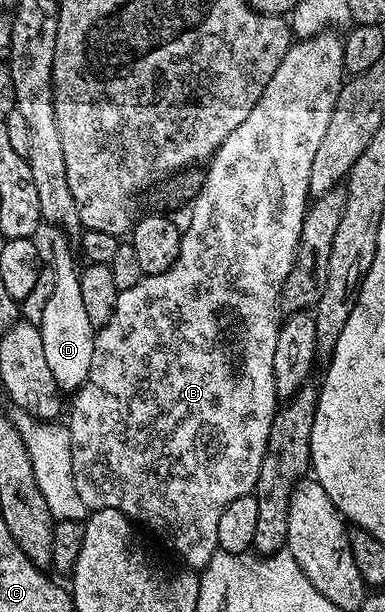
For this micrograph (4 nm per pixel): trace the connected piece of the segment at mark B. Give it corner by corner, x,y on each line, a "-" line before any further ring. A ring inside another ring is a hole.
323,32
317,34
315,38
303,38
291,45
290,51
284,56
284,60
280,60
276,72
272,72
272,80
268,80
268,84
264,88
260,100
256,100
256,108
252,108
252,112
248,112
244,124
240,124
240,128
236,128
236,132
232,132
232,136
228,136
228,140
224,140
224,144
220,144
220,148
214,153
213,158
210,159
208,165
205,167
205,170
207,169
206,183
203,184
202,191
195,196
194,202
192,201
192,205
190,206
192,220
190,221
190,227
182,231
180,256
176,260
176,264
172,264
172,268
168,268
168,272
164,272
163,274
148,274
143,276
140,284
136,284
136,288
118,291
118,299
116,300
116,308
112,312
112,320
108,320
108,324
97,327
94,336
94,347
92,348
92,368
88,368
88,380
73,395
74,407
70,410
70,422
68,421
70,447
72,448
72,480
76,480
76,492
80,492
80,500
84,500
87,511
99,510
100,508
116,508
120,512
124,512
130,517
131,522
141,524
143,527
146,525
148,529
155,530
160,537
167,538
170,541
171,548
186,561
183,563
195,572
205,570
209,561
212,560
213,554
219,551
218,541
216,540
216,527
220,525
220,515
224,512
224,508
228,508
228,504
232,504
232,500
251,493
256,484
256,476
260,476
260,464
264,460
264,448
268,444
268,432
272,432
272,420
280,405
276,380
274,379
274,369
272,368
272,359
276,357
276,336
278,335
279,325
284,317
283,311
280,309
282,289
294,267
294,257
298,251
300,232
302,231
304,216
308,209
312,159
316,156
316,148
320,148
320,140
324,140
324,132
328,132
328,124
332,120
332,112
336,108
336,100
340,96
344,85
342,74
344,75
345,70
346,48
343,39
338,39
334,35
334,32

